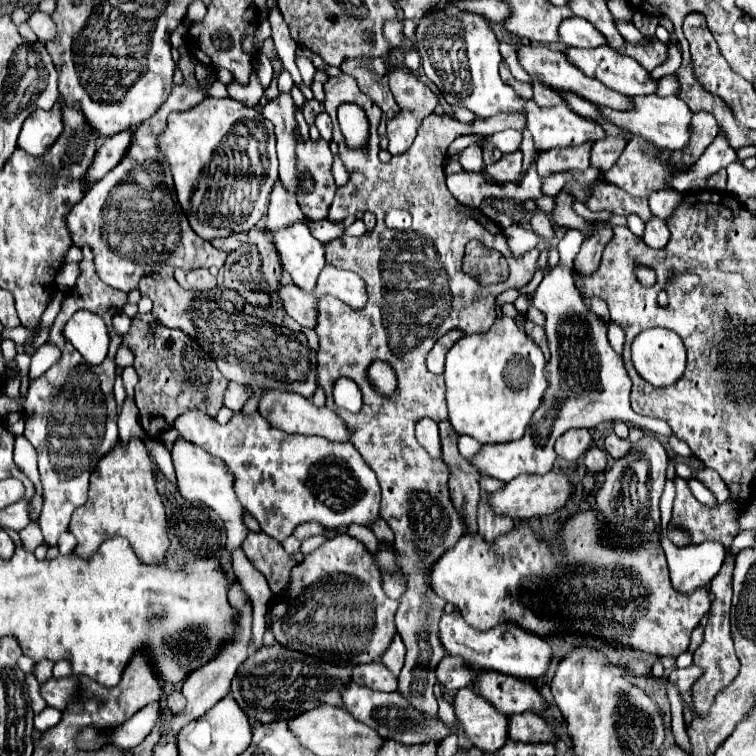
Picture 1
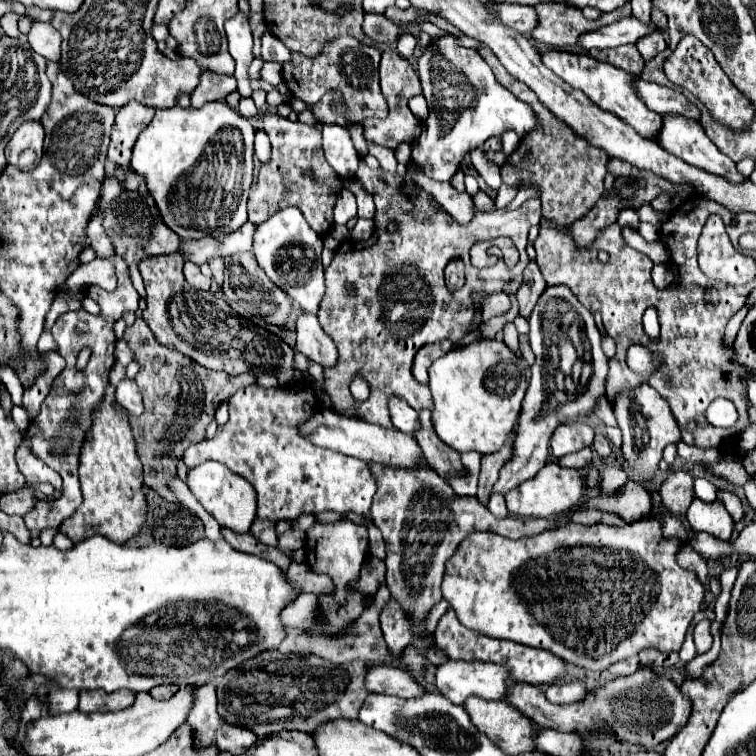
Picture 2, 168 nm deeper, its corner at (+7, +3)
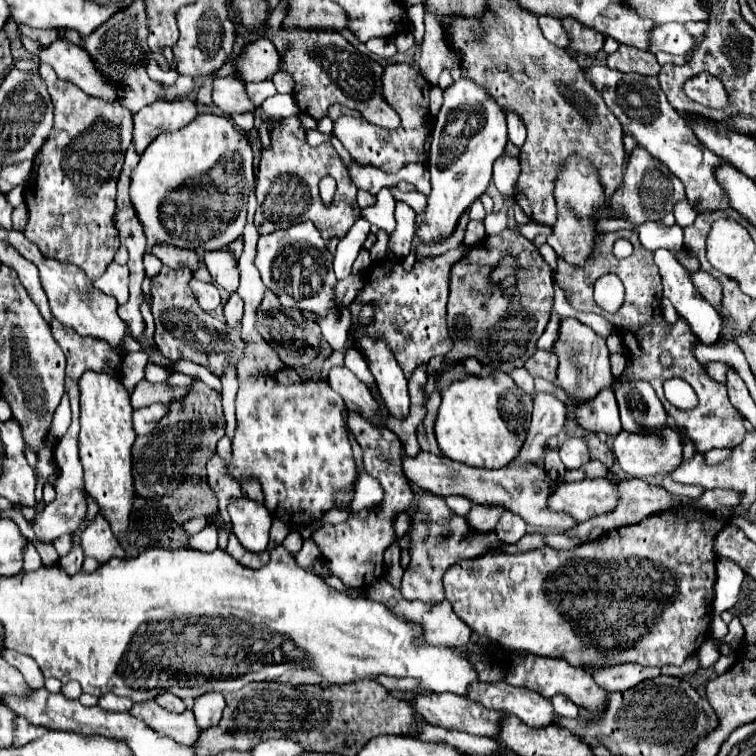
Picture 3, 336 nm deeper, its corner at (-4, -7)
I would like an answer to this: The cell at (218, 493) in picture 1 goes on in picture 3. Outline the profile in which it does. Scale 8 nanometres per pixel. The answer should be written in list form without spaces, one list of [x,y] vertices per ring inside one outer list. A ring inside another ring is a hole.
[[[233,497],[229,499],[229,517],[233,533],[245,549],[253,553],[261,553],[267,549],[271,513],[265,509],[265,505],[247,497]]]

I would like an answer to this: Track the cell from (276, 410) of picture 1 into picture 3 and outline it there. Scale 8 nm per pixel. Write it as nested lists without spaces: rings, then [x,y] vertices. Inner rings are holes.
[[[419,451],[415,457],[409,457],[403,453],[401,469],[403,469],[403,475],[409,479],[409,483],[425,491],[431,491],[443,497],[465,495],[473,499],[475,503],[483,503],[483,505],[505,505],[509,511],[519,515],[525,523],[535,525],[547,533],[551,531],[561,533],[577,525],[569,515],[553,513],[547,509],[545,501],[549,493],[555,491],[557,481],[551,481],[541,465],[525,465],[525,467],[507,465],[503,469],[477,469],[477,467],[467,467],[447,457],[437,457],[429,451]]]

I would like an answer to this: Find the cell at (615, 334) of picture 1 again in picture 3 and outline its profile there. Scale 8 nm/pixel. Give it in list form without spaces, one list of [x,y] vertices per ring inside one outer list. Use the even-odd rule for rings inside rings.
[[[613,353],[613,355],[611,355],[611,373],[613,373],[615,377],[619,377],[619,375],[623,373],[625,365],[627,365],[627,357],[625,357],[623,353]]]

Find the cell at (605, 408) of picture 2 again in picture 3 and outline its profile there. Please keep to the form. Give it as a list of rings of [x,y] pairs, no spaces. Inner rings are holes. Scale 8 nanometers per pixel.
[[[603,389],[595,399],[575,409],[575,419],[589,431],[617,435],[621,431],[621,421],[615,393],[611,389]]]

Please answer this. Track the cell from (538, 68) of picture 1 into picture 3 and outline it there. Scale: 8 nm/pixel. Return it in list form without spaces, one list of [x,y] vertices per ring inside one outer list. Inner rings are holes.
[[[605,65],[589,67],[585,69],[587,79],[591,79],[593,87],[601,93],[611,113],[617,115],[617,119],[623,125],[625,135],[631,135],[639,147],[647,149],[655,159],[659,159],[667,169],[677,175],[687,191],[687,201],[691,207],[695,207],[697,213],[705,211],[717,211],[727,209],[729,201],[723,189],[717,185],[713,177],[713,167],[723,161],[713,151],[709,151],[703,143],[697,141],[691,127],[685,123],[685,119],[671,107],[665,93],[659,87],[657,77],[641,77],[637,73],[621,73],[613,71]]]

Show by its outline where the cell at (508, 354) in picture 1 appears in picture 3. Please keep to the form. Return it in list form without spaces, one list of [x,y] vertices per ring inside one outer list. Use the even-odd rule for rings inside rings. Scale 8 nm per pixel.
[[[495,371],[493,375],[487,375],[487,377],[465,375],[465,379],[453,381],[441,393],[441,407],[435,423],[435,437],[443,455],[453,461],[459,461],[471,467],[481,467],[481,469],[501,469],[509,465],[519,453],[527,435],[531,411],[533,411],[533,397],[523,389],[519,389],[511,375],[501,371]]]

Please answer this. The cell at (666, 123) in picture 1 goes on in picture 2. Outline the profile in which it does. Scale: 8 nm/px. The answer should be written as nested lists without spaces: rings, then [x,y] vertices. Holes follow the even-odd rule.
[[[664,117],[664,129],[660,131],[660,141],[658,145],[662,149],[666,149],[668,153],[674,153],[676,157],[680,157],[682,161],[686,161],[688,165],[694,165],[694,167],[700,167],[704,169],[706,173],[714,173],[714,175],[720,175],[724,177],[726,181],[730,183],[742,183],[746,181],[748,177],[744,177],[742,173],[738,173],[736,169],[736,163],[726,157],[710,139],[708,135],[704,133],[704,129],[700,125],[696,125],[694,121],[680,121],[680,117]]]

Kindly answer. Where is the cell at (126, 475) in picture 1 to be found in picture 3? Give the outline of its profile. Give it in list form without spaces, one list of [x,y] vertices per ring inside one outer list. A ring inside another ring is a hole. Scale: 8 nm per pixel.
[[[85,371],[79,379],[81,389],[81,433],[79,455],[85,471],[85,491],[99,505],[99,515],[105,517],[115,533],[123,537],[129,531],[135,489],[133,489],[133,461],[131,447],[137,439],[133,427],[131,395],[117,377],[107,373]]]

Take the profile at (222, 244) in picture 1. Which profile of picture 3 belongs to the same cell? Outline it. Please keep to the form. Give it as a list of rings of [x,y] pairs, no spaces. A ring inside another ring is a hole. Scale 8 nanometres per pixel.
[[[157,245],[153,247],[153,253],[165,263],[165,265],[171,265],[171,267],[191,267],[191,271],[197,271],[201,267],[201,261],[199,261],[199,255],[195,251],[189,251],[189,249],[179,249],[179,247],[173,247],[173,245]]]

